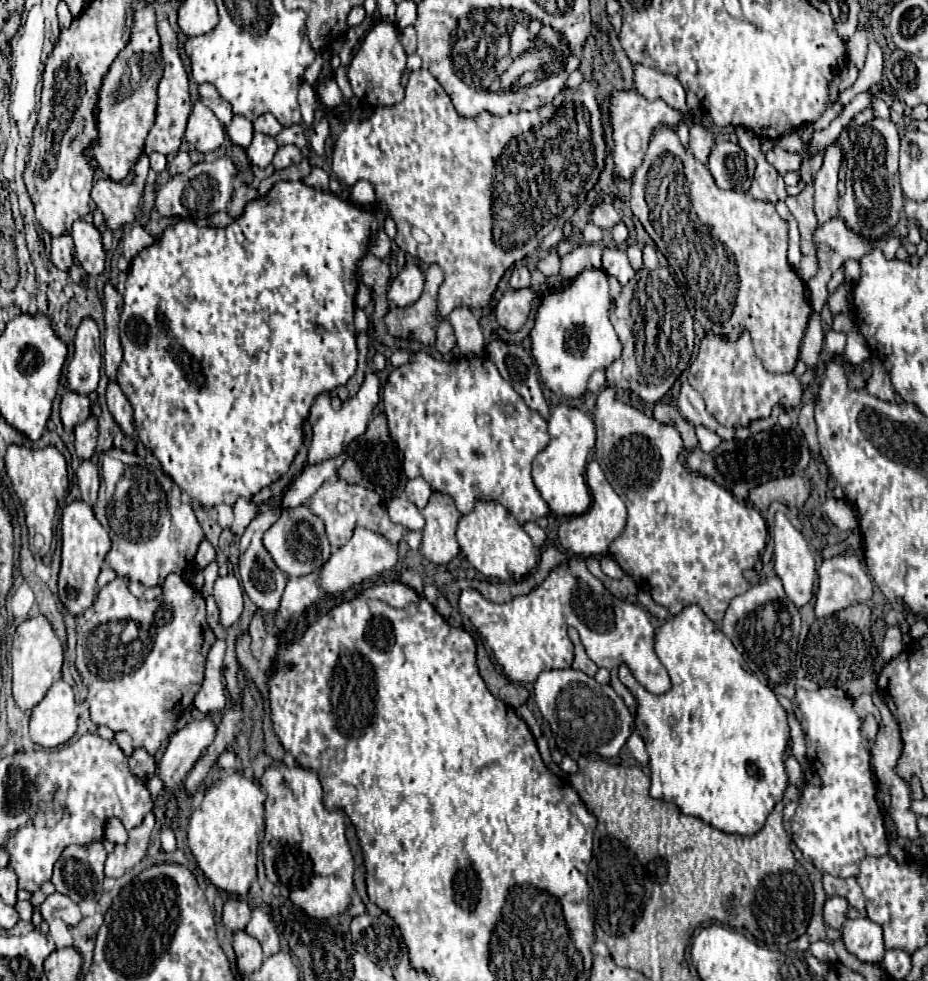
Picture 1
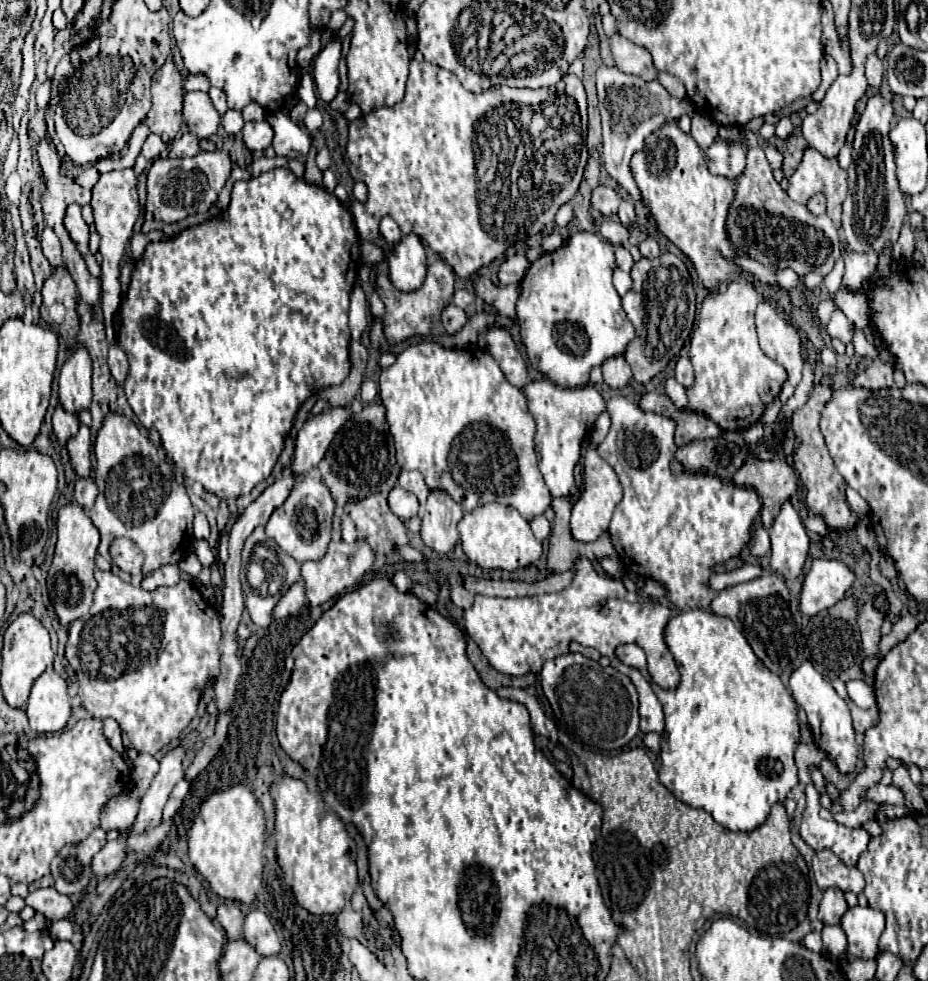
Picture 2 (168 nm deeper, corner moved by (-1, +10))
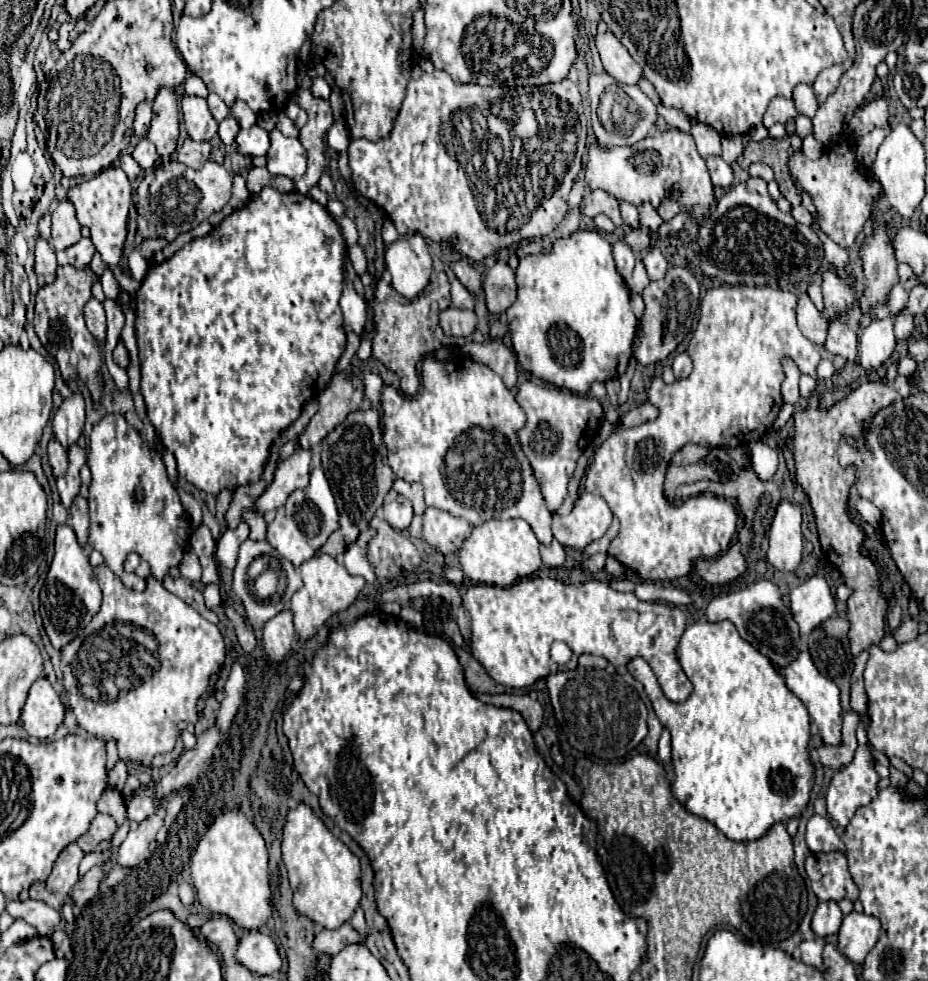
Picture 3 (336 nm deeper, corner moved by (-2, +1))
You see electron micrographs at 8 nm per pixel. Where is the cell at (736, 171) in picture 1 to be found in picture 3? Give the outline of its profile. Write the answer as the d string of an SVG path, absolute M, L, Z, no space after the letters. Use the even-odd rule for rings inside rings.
M708 156L706 164L708 164L708 172L712 176L714 186L722 186L722 188L732 186L734 170L732 170L732 166L728 162L724 162L720 156Z

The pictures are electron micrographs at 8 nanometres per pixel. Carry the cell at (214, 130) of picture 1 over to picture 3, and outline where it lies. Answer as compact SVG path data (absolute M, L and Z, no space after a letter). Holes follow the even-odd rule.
M184 96L182 98L182 116L184 116L184 126L192 140L208 142L216 136L218 122L212 118L212 114L208 110L208 102L204 98Z

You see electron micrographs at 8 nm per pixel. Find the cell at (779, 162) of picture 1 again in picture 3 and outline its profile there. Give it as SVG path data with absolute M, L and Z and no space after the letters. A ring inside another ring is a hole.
M756 162L756 164L752 164L752 166L748 168L748 172L750 172L750 176L760 176L760 178L764 178L766 182L774 180L772 168L770 168L768 164L762 164L762 162Z

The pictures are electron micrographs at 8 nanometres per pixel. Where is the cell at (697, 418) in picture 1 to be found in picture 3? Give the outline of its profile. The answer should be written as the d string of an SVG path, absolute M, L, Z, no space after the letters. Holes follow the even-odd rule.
M682 352L682 354L678 354L674 358L672 372L674 372L676 378L688 378L688 374L692 372L692 360L690 360L690 356L686 352Z

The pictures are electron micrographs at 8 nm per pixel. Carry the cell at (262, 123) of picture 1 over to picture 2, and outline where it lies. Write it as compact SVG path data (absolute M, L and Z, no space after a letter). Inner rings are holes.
M249 103L249 105L245 105L245 107L241 109L241 115L243 115L245 121L263 121L265 111L263 111L263 107L257 105L257 103Z

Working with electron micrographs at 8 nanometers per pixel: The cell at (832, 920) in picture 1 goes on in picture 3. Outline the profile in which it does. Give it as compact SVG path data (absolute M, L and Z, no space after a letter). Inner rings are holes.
M832 900L830 902L820 902L816 912L814 912L814 918L812 918L812 930L820 938L832 936L840 930L842 918L844 918L844 914L840 912L836 902L832 902Z

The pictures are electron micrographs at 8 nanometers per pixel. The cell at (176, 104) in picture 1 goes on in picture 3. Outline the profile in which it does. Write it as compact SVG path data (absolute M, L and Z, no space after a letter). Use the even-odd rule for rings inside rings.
M162 86L154 98L154 118L148 132L148 138L156 144L156 150L160 154L157 165L169 159L174 152L178 142L178 128L180 128L180 112L176 94L172 88Z

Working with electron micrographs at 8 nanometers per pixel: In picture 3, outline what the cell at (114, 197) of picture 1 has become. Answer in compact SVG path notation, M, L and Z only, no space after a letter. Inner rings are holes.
M108 168L104 172L100 172L96 178L82 182L78 186L72 186L68 192L70 202L76 206L76 218L82 226L90 228L90 238L96 246L96 250L100 252L106 268L114 274L116 282L124 288L124 290L138 290L138 282L134 282L128 274L124 274L124 270L120 268L120 260L122 260L122 250L126 244L126 222L128 222L128 210L132 204L132 188L128 182L128 176L124 174L122 168Z

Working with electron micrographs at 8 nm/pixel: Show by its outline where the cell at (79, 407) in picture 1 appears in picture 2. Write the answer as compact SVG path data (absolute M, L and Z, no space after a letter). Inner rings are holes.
M61 405L53 413L53 433L61 445L65 445L71 437L75 437L79 429L79 415L67 413Z

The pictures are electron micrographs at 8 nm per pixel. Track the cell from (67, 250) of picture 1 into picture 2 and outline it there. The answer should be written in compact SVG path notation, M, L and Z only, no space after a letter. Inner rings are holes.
M45 227L43 233L41 233L41 249L43 249L43 255L47 257L47 261L51 263L51 267L63 265L61 245L59 245L59 239L55 237L55 233L53 233L51 227Z

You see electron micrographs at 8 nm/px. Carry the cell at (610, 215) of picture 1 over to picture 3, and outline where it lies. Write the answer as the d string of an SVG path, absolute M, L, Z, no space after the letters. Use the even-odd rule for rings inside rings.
M592 190L582 206L582 214L584 216L598 216L598 214L606 214L616 226L622 226L622 218L620 218L620 210L618 210L618 200L604 192L604 190Z

